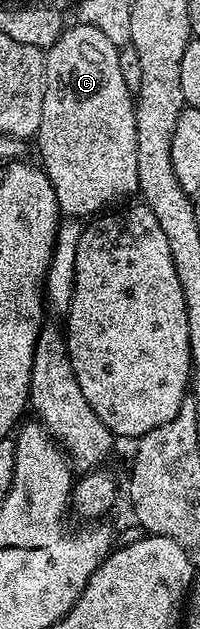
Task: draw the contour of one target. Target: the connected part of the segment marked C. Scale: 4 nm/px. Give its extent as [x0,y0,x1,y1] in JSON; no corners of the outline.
[35,22,138,219]

